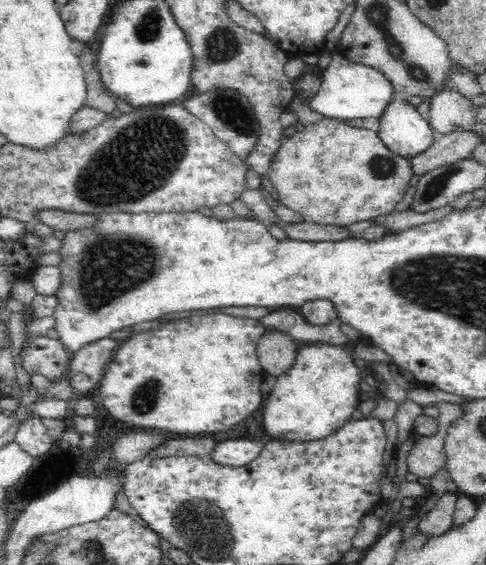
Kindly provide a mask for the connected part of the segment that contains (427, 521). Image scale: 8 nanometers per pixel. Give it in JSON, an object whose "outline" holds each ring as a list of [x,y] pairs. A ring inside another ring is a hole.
{"outline":[[[459,490],[445,491],[435,506],[429,510],[419,522],[421,530],[429,531],[433,537],[446,533],[453,525],[453,511],[455,511],[455,503],[462,493]]]}

